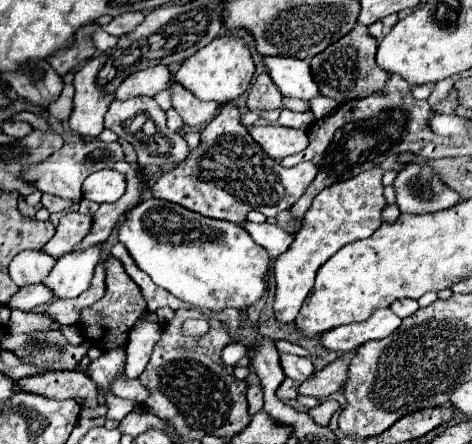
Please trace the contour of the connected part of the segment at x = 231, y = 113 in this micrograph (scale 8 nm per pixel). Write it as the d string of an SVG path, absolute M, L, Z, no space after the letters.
M229 102L221 106L219 116L201 132L199 146L191 150L183 164L163 172L153 184L151 194L153 198L175 202L191 212L199 212L201 216L243 226L251 210L263 212L265 216L277 216L279 212L289 210L313 182L315 174L317 168L311 162L283 168L267 158L241 124L241 112Z

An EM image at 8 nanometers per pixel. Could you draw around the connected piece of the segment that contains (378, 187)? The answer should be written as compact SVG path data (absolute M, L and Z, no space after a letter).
M375 166L351 180L337 182L315 196L311 208L305 212L303 226L295 234L291 248L281 254L273 264L273 274L277 282L273 314L281 324L291 324L297 318L303 300L313 288L315 272L321 264L325 264L345 244L369 238L381 226L381 210L385 206L381 176L383 170Z

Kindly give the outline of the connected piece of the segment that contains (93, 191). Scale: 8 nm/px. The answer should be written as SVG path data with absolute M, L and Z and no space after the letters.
M99 170L85 178L83 198L103 204L117 202L125 194L125 176L115 170Z

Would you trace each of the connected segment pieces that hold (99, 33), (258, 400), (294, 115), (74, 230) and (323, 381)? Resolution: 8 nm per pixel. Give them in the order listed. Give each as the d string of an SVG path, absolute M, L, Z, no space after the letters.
M103 28L95 30L91 38L93 38L95 48L101 52L111 52L111 48L115 48L115 44L117 44L117 36L109 36Z
M249 386L247 400L249 400L249 412L251 414L255 414L259 408L263 408L263 390L261 390L261 386Z
M281 110L281 116L279 116L279 124L281 126L289 128L307 128L315 122L313 114L308 112L294 112L291 110Z
M79 212L63 214L55 236L43 246L43 252L53 258L59 258L71 252L71 248L75 248L89 230L91 230L91 216L79 214Z
M347 352L343 358L331 362L327 368L315 372L305 382L299 384L299 396L315 396L315 398L327 398L329 394L335 394L343 388L347 380L347 368L349 360L355 352Z

